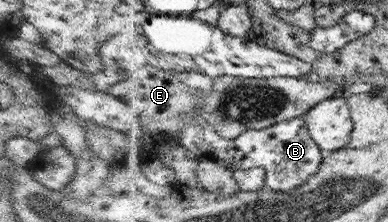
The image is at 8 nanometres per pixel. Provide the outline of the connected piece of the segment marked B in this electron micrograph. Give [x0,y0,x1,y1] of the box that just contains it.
[181,116,326,191]

